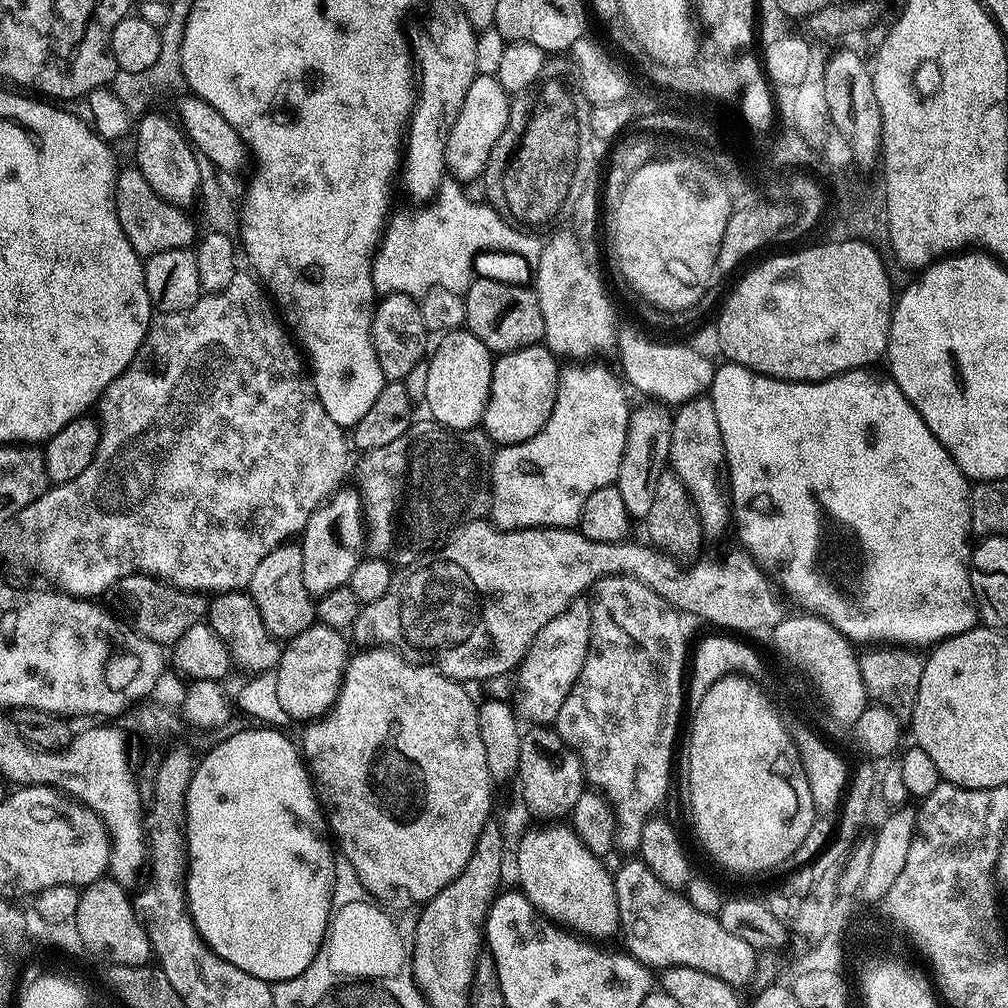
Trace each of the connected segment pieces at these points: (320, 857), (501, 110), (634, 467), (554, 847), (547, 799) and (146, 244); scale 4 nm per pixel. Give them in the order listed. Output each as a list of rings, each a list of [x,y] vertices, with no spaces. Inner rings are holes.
[[[254,726],[245,732],[236,732],[225,738],[221,744],[216,744],[204,757],[199,757],[198,763],[192,769],[190,786],[184,799],[184,818],[186,821],[186,843],[188,845],[188,866],[184,891],[188,914],[196,928],[200,939],[207,944],[208,949],[220,960],[230,962],[230,966],[238,966],[246,974],[254,974],[254,978],[262,978],[269,982],[292,980],[301,976],[314,962],[321,944],[324,943],[328,926],[334,911],[332,906],[332,880],[336,860],[332,856],[333,845],[326,831],[326,817],[316,798],[316,790],[312,777],[305,765],[301,749],[296,748],[283,736],[284,732],[275,727]]]
[[[476,75],[470,82],[470,90],[466,90],[466,98],[462,102],[462,110],[448,132],[445,162],[447,171],[456,180],[479,181],[484,175],[484,167],[488,165],[490,150],[494,150],[494,142],[502,138],[502,130],[506,130],[506,122],[510,114],[509,93],[495,76]]]
[[[633,407],[628,422],[628,445],[622,456],[620,478],[614,487],[622,494],[622,502],[626,504],[629,517],[647,518],[650,514],[650,506],[654,506],[654,486],[658,486],[658,478],[661,472],[669,467],[668,451],[670,450],[670,434],[672,433],[672,416],[652,416],[648,408]]]
[[[552,822],[549,828],[529,827],[519,837],[516,848],[516,876],[520,879],[519,891],[533,904],[541,916],[548,917],[553,924],[569,929],[585,938],[596,942],[604,942],[607,936],[616,936],[620,930],[618,918],[618,902],[616,901],[616,881],[613,873],[608,872],[605,861],[595,856],[578,838],[578,834],[564,822]]]
[[[532,726],[520,738],[520,753],[516,772],[520,776],[520,792],[522,803],[529,813],[536,816],[552,816],[548,818],[564,818],[574,810],[574,802],[582,798],[586,789],[584,767],[578,754],[557,734],[552,726]]]
[[[121,167],[116,174],[116,213],[118,222],[134,250],[141,258],[162,254],[162,250],[192,248],[197,243],[196,224],[187,216],[185,209],[178,204],[163,200],[152,189],[150,182],[141,174],[139,168]]]

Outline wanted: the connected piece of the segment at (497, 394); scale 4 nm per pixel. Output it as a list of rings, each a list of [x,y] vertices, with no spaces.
[[[543,343],[497,355],[482,421],[483,431],[488,433],[489,440],[500,446],[521,444],[541,432],[554,410],[560,389],[560,370],[557,357]]]

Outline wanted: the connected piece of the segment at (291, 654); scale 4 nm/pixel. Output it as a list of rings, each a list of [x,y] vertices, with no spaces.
[[[317,622],[283,645],[280,663],[274,671],[279,705],[286,710],[292,722],[319,720],[336,703],[340,683],[344,680],[344,668],[350,659],[350,651],[348,652],[348,644],[344,638],[344,632]]]

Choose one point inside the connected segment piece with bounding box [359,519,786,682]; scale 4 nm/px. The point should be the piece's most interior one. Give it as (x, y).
(472, 609)

